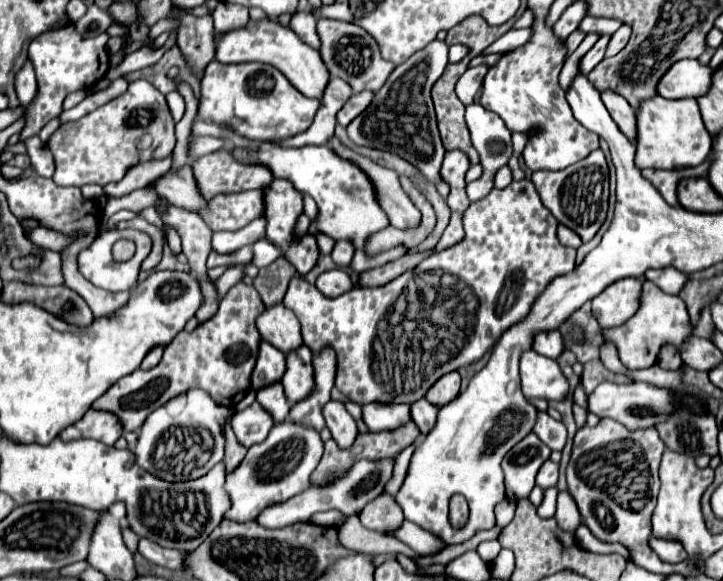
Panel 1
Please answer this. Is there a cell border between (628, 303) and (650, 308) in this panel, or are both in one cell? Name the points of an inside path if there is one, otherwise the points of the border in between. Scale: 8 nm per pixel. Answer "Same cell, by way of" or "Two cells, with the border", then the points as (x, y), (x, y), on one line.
Two cells, with the border (602, 329), (616, 328), (621, 324), (625, 324), (631, 316), (637, 313), (645, 280)

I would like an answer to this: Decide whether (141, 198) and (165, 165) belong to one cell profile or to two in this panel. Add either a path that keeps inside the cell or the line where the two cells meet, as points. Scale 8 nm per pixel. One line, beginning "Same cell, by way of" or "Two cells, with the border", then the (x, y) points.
Two cells, with the border (105, 196), (123, 197), (124, 195), (130, 194), (134, 190), (144, 188), (146, 185), (152, 183)

